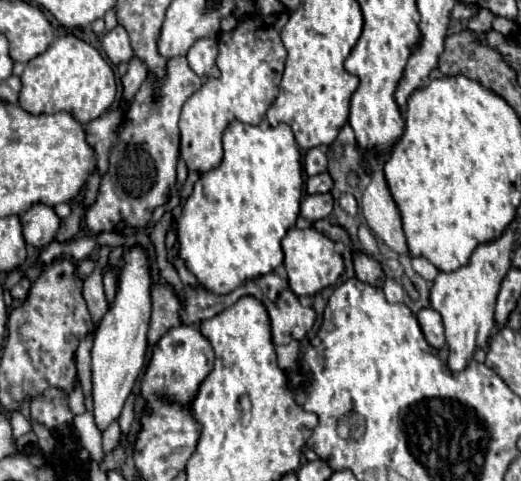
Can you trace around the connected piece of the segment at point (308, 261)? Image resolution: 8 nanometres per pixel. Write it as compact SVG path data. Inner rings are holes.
M312 227L290 229L282 239L282 251L284 251L284 267L288 273L288 285L296 297L316 295L324 287L330 287L332 283L336 283L344 271L344 261L334 251L334 243Z

